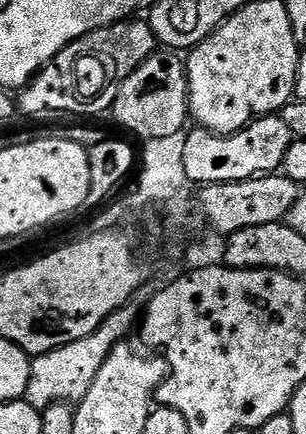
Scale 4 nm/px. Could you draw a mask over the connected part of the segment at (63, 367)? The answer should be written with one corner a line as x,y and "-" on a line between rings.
138,301
126,302
117,312
113,312
104,320
97,329
89,332
89,336
82,340
73,340
73,344
65,344
61,348
53,348
44,354
36,354
31,358
31,371
29,372
29,388
25,395
25,401
33,409
40,412
47,409
52,402
66,402
68,404
78,404
89,392
97,372
101,372
101,364
109,356
111,349
120,345
123,338
140,321
141,306

